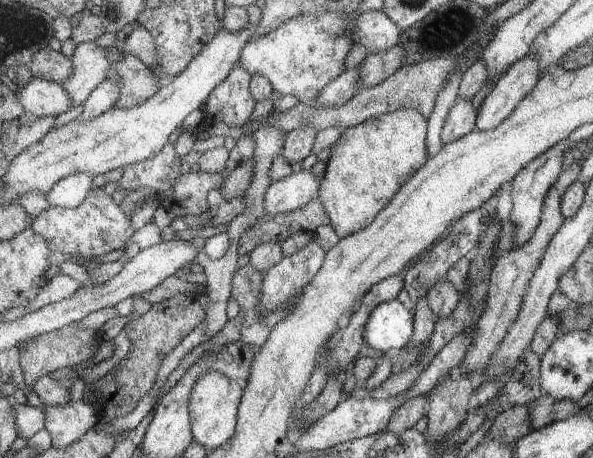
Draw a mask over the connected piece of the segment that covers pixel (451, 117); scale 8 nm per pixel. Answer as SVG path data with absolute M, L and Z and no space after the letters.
M458 97L446 115L441 132L442 144L452 143L474 132L477 130L476 122L477 110L473 107L471 99Z

